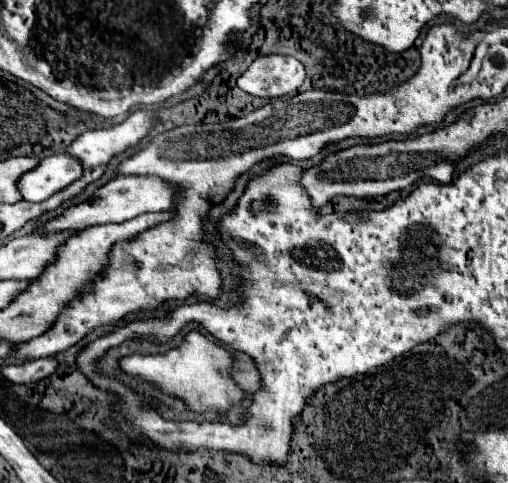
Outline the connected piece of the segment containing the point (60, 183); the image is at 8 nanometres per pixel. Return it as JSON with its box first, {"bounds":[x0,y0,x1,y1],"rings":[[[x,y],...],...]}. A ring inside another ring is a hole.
{"bounds":[19,155,81,203],"rings":[[[69,155],[45,157],[39,161],[39,167],[23,173],[23,179],[19,179],[19,193],[25,201],[41,203],[79,177],[81,167]]]}

